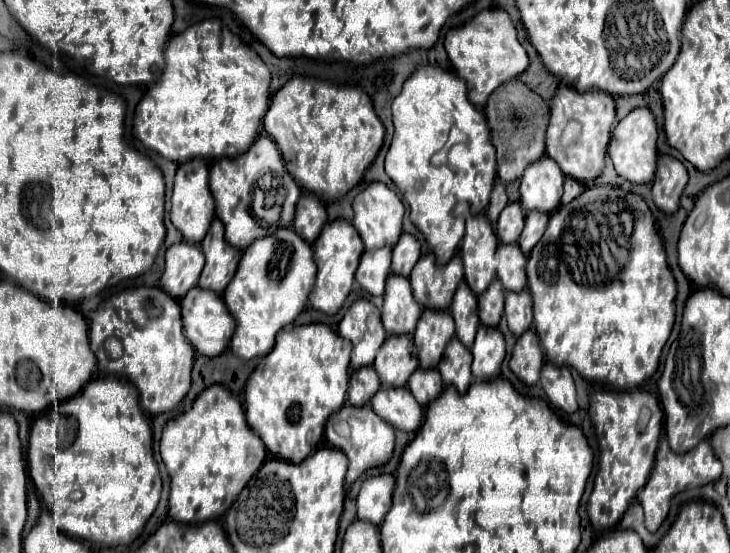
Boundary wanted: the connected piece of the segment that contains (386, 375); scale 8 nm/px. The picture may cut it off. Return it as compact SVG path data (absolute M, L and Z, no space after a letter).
M405 333L389 335L377 351L373 367L379 373L381 385L405 385L407 377L419 367L413 339Z

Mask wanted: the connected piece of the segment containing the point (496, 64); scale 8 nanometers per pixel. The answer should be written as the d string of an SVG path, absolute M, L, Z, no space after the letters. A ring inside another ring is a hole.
M493 7L479 11L469 23L455 27L445 37L445 49L459 77L465 79L469 99L473 105L483 107L487 97L505 81L515 79L529 65L527 53L517 39L517 31L505 9Z

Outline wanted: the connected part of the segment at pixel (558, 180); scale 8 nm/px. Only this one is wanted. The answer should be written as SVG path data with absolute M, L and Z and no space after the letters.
M543 155L541 159L533 161L521 177L521 207L525 211L539 209L553 213L561 203L563 181L565 175L551 157Z

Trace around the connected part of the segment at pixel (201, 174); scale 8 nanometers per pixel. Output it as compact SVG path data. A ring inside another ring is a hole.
M203 159L181 163L175 175L175 187L171 197L171 221L183 233L185 241L199 243L203 241L211 221L215 217L215 201L209 189L209 165Z

